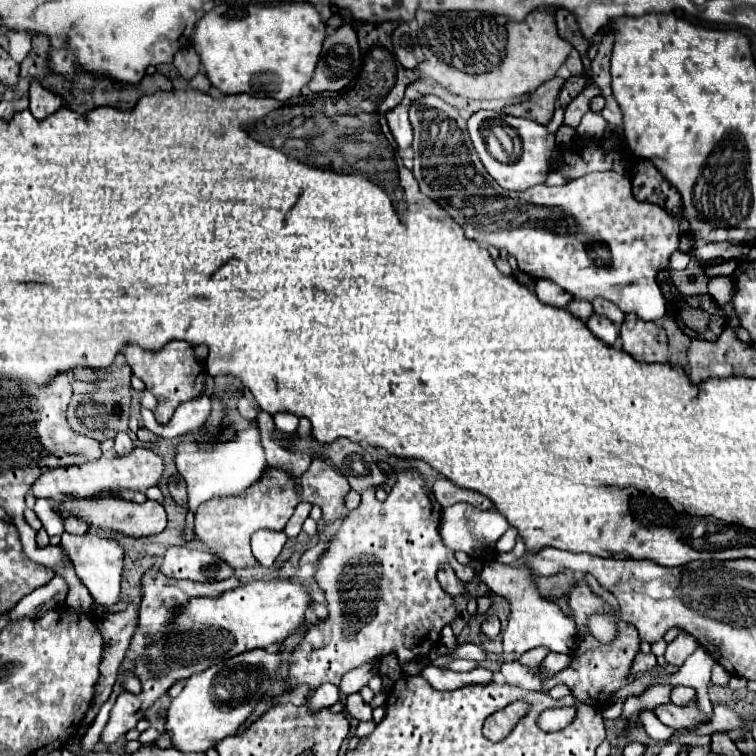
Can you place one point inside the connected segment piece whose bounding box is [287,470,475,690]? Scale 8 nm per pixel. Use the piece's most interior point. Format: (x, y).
(379, 574)

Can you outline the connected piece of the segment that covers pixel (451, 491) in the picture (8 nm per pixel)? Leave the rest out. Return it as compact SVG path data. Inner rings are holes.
M439 478L439 480L435 480L435 484L433 484L433 494L435 494L435 498L441 502L441 506L445 508L445 506L451 506L451 504L455 504L455 502L469 502L469 504L475 504L475 508L481 508L481 510L487 510L487 508L491 508L491 502L485 498L485 496L481 496L481 494L477 494L477 492L473 492L473 490L465 490L465 488L459 488L459 486L455 486L449 478Z

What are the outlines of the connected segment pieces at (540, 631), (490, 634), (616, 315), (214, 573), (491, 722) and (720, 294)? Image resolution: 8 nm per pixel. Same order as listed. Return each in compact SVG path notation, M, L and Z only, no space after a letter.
M489 561L479 574L479 578L497 594L505 596L511 602L511 616L509 626L503 632L503 662L515 662L521 654L525 654L531 648L545 646L553 648L553 652L573 652L575 648L575 624L571 618L567 618L557 604L547 602L535 588L533 576L529 570L521 566L502 569L497 561Z
M489 616L489 618L481 624L481 632L483 632L487 638L497 638L497 634L501 632L501 628L499 628L499 618L497 618L497 616Z
M595 298L593 308L595 308L595 312L597 312L597 314L607 316L615 326L621 326L621 324L623 324L625 314L623 314L623 312L621 312L613 302L607 302L607 300L603 300L603 298Z
M169 546L159 572L167 578L185 578L195 582L219 582L237 574L233 566L227 566L227 562L215 554L185 546Z
M497 710L493 716L489 716L487 720L485 720L485 726L483 726L483 734L489 738L489 740L493 740L493 742L499 742L499 740L503 740L511 730L513 730L513 726L517 724L517 720L513 720L511 716L507 716L507 714L511 714L511 710Z
M715 276L709 282L709 294L719 302L727 304L733 296L733 278L731 276Z

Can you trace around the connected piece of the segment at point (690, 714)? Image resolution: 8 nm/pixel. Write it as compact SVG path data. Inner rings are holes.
M691 702L685 708L679 708L675 704L663 704L663 706L657 706L653 712L657 714L657 718L665 726L675 728L675 730L679 730L679 728L695 728L695 726L699 726L699 724L705 722L705 718L697 710L695 702Z

